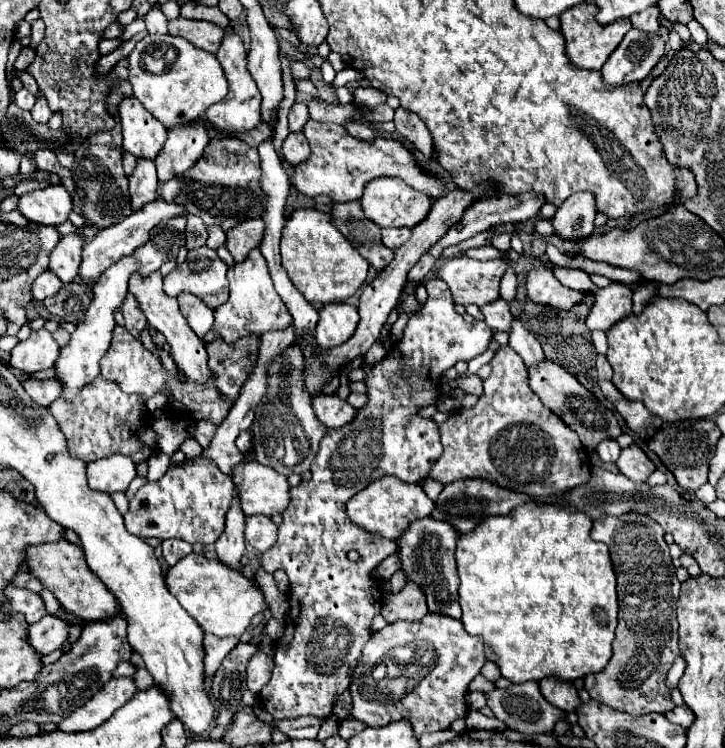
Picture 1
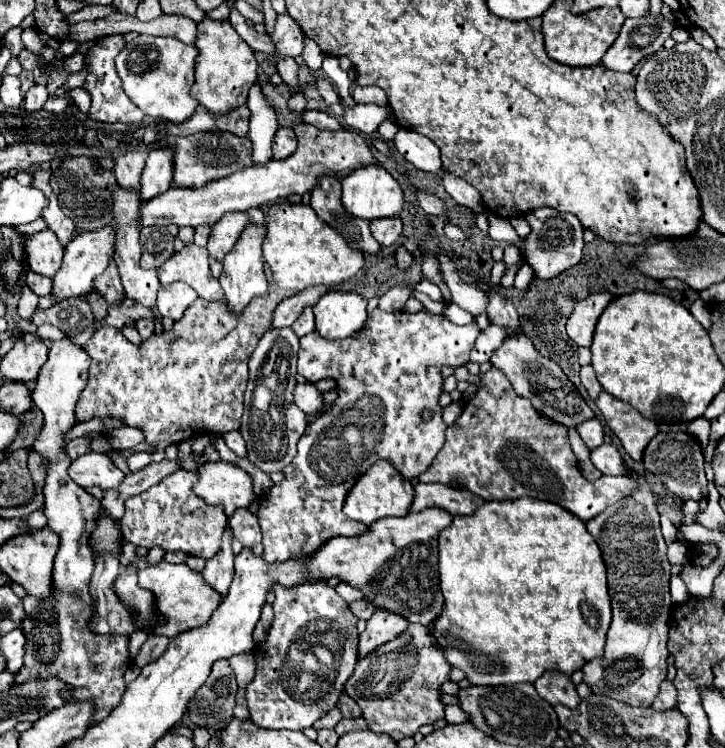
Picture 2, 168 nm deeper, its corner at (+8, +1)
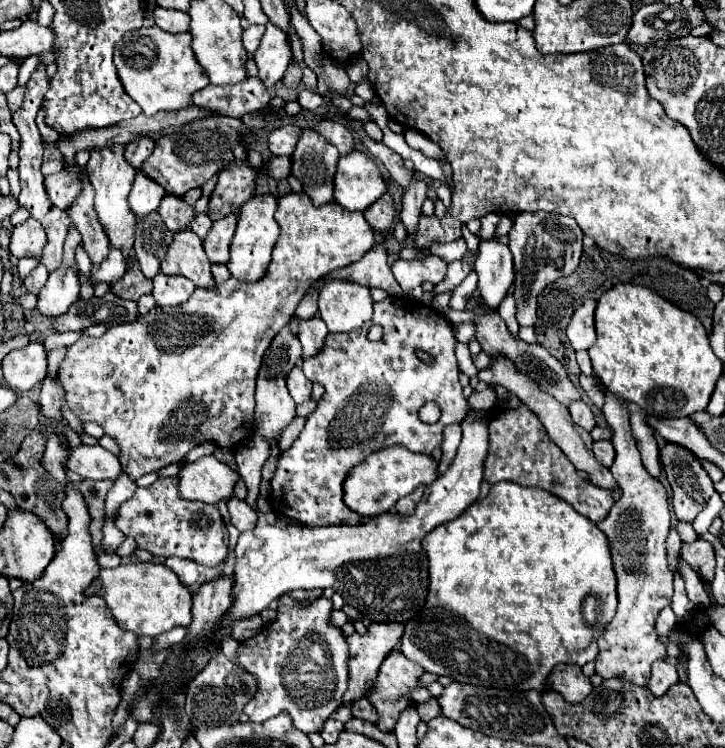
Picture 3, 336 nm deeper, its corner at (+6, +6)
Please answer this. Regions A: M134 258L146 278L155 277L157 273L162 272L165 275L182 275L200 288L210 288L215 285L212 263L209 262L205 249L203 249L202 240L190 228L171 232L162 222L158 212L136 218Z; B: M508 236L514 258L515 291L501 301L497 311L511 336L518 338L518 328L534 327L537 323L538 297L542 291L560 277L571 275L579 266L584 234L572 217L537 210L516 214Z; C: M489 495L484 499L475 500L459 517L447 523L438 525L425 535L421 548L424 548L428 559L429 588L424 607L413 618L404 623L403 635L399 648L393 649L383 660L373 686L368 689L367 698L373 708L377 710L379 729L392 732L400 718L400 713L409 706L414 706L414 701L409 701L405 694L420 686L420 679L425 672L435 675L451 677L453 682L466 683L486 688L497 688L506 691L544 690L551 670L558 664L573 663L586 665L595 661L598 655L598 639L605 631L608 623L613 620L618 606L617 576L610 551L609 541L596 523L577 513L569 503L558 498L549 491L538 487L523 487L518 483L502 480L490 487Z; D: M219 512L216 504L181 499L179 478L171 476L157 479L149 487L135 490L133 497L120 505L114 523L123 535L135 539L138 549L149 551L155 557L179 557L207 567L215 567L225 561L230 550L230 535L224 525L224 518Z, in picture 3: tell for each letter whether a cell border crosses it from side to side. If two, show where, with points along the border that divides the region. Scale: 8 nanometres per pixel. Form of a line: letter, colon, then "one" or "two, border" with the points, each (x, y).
A: two, border (174, 232), (172, 241), (160, 262), (160, 271)
B: two, border (512, 293), (516, 306), (515, 317), (520, 326)
C: two, border (399, 648), (407, 658), (416, 662), (424, 670)
D: one

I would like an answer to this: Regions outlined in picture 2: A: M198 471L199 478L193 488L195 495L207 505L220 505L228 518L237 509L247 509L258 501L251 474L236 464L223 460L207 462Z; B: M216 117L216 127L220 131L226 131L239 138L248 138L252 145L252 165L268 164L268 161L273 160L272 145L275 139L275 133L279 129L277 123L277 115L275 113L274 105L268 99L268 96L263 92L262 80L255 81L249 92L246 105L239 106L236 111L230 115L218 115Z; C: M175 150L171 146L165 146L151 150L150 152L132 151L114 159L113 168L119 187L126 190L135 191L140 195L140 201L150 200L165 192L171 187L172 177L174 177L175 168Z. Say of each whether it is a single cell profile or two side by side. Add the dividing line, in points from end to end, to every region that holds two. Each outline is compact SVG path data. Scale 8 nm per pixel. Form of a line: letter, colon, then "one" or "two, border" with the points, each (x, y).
A: one
B: two, border (246, 105), (249, 111), (248, 137)
C: two, border (148, 152), (144, 168), (139, 177), (139, 193)

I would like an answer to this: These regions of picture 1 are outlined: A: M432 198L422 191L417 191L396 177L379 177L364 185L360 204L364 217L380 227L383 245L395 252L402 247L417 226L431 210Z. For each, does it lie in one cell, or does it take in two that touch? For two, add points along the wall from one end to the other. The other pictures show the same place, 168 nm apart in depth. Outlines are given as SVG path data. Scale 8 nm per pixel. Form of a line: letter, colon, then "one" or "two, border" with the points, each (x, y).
A: two, border (380, 228), (408, 227), (411, 230)

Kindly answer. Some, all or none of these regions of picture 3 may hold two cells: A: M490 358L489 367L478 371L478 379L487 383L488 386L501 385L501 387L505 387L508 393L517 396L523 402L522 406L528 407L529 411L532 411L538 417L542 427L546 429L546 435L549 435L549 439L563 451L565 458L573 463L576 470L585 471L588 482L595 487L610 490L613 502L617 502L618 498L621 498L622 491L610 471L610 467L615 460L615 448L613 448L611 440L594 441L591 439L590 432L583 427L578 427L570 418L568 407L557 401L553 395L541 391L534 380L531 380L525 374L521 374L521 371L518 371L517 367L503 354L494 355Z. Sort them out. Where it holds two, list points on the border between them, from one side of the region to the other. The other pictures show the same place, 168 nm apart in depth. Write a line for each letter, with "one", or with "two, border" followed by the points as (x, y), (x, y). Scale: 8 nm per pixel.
A: two, border (594, 441), (591, 446), (592, 453), (604, 466), (609, 468)

